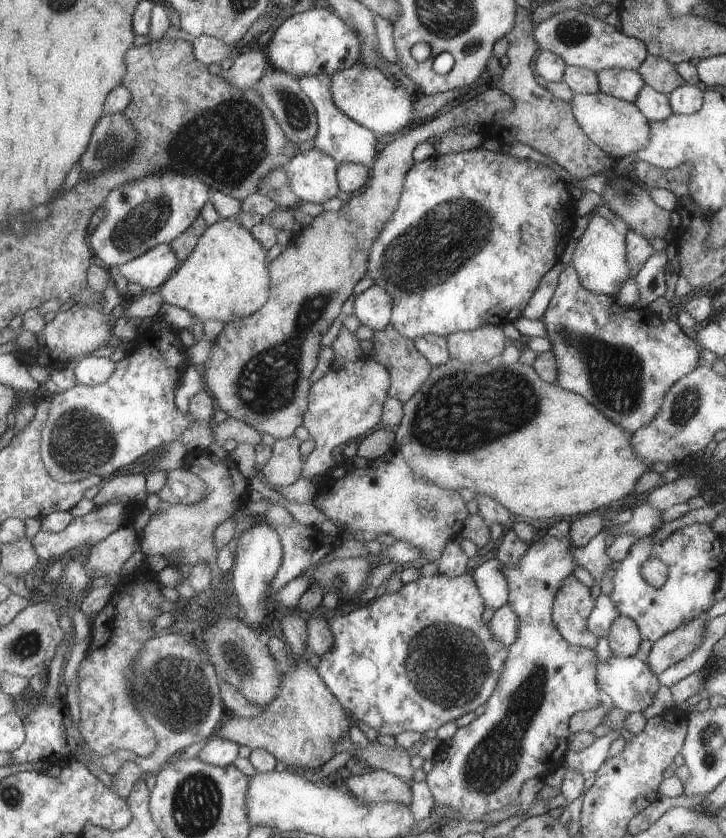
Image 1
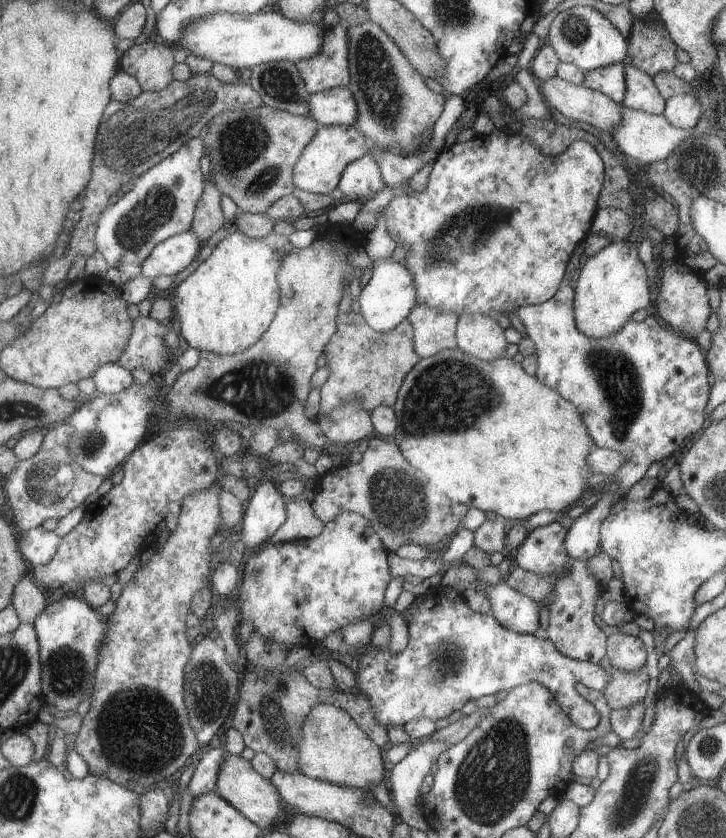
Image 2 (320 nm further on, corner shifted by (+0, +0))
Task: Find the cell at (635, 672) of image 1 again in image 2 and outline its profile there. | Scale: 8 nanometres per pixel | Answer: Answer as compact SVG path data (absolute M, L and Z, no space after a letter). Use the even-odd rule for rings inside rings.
M442 585L428 590L424 600L415 607L409 606L404 617L409 628L409 643L397 655L390 650L381 651L370 644L358 656L357 688L358 693L369 696L375 717L387 726L405 725L408 721L420 717L434 720L446 718L460 710L469 700L476 700L487 694L496 694L501 690L511 691L518 685L537 682L554 692L559 704L569 716L582 728L593 729L601 723L601 712L595 707L590 694L602 692L612 679L600 666L571 659L563 654L556 645L543 635L515 633L498 622L497 618L472 611L462 594L454 594L450 587Z

